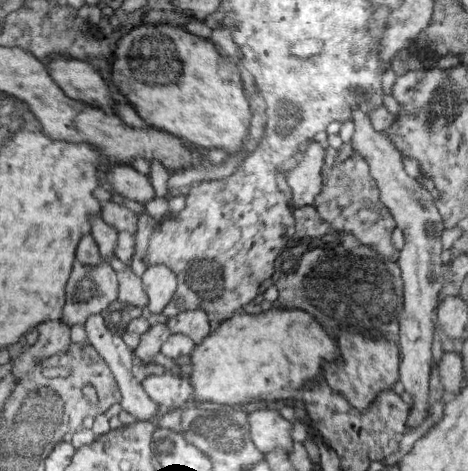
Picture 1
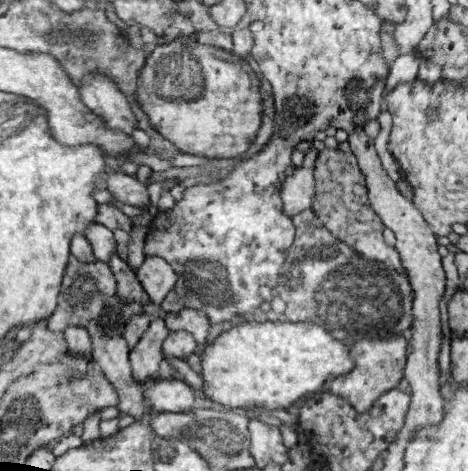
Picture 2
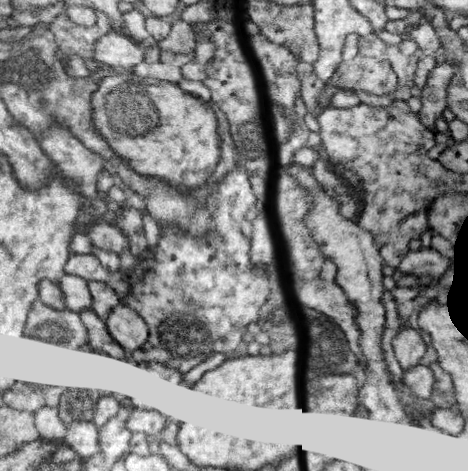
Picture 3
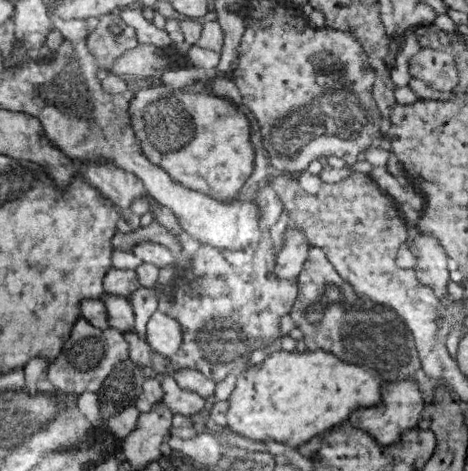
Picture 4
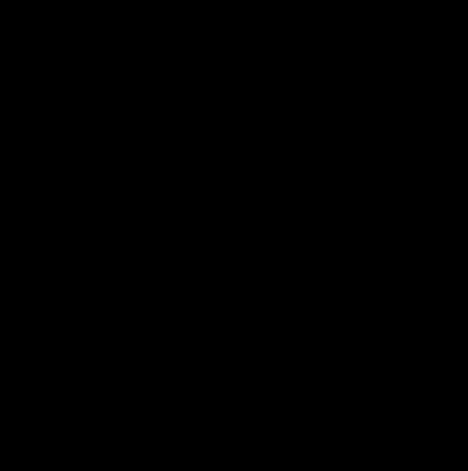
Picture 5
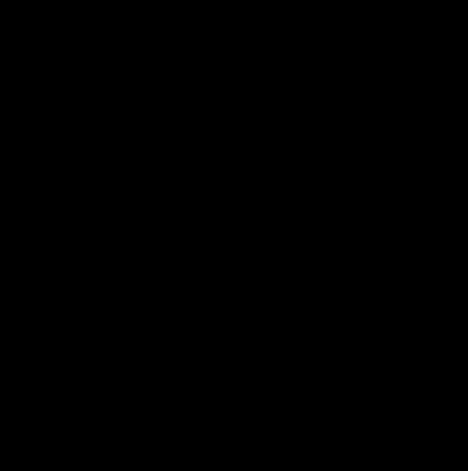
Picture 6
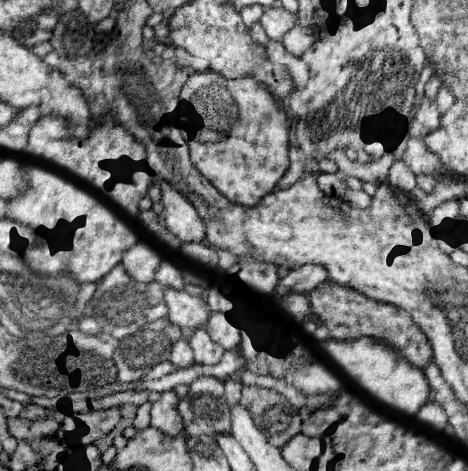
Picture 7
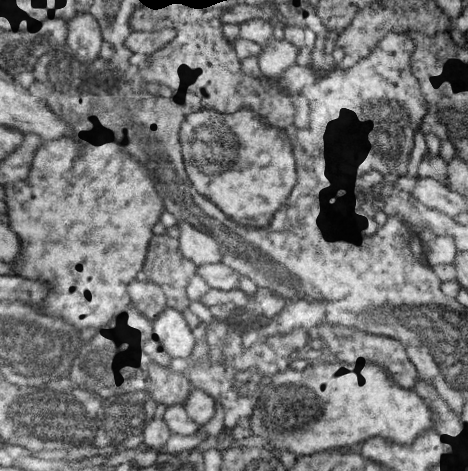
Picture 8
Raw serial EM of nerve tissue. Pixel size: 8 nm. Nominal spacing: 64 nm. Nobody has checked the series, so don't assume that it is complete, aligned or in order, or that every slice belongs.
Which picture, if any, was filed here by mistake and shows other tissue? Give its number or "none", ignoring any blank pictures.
none

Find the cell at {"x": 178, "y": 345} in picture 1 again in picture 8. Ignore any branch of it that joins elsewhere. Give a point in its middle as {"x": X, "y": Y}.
{"x": 177, "y": 419}

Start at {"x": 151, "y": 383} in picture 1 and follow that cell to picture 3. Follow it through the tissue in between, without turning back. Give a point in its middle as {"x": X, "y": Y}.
{"x": 154, "y": 470}

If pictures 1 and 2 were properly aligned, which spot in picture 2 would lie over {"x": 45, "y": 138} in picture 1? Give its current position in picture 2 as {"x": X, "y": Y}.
{"x": 46, "y": 142}

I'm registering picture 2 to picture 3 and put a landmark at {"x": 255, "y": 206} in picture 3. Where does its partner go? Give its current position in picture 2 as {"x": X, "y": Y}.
{"x": 290, "y": 173}

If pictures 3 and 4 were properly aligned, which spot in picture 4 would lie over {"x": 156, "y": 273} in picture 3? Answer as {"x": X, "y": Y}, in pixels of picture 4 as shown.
{"x": 193, "y": 276}

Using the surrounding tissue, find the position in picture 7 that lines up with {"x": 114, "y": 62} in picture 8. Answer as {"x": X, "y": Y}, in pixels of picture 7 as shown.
{"x": 127, "y": 26}

